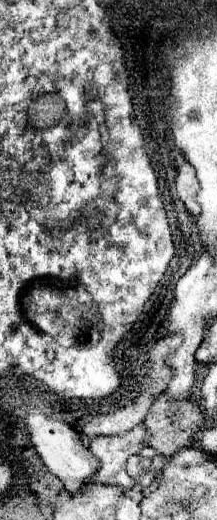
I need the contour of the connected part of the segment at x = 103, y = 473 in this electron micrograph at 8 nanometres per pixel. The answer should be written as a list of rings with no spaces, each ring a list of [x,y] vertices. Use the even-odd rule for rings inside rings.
[[[142,426],[132,428],[124,436],[96,436],[90,442],[90,452],[98,458],[100,468],[92,478],[92,484],[106,484],[106,486],[122,486],[134,488],[134,478],[126,474],[126,460],[142,448],[142,438],[146,430]]]

